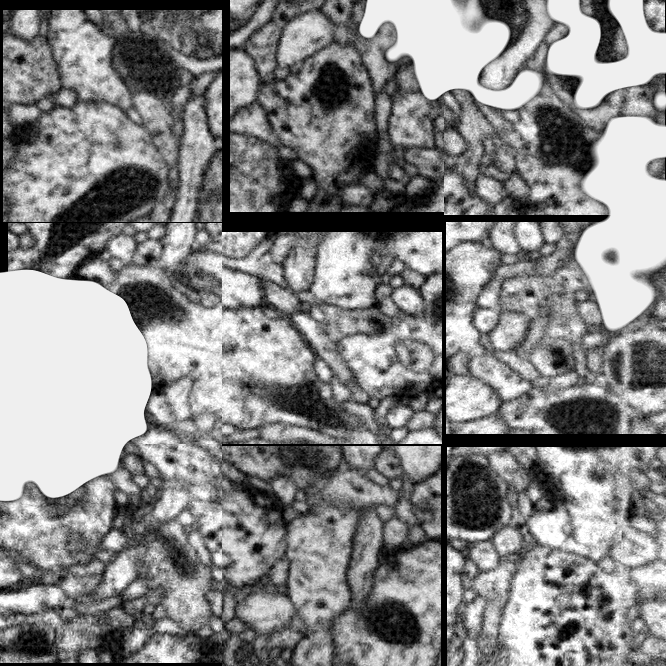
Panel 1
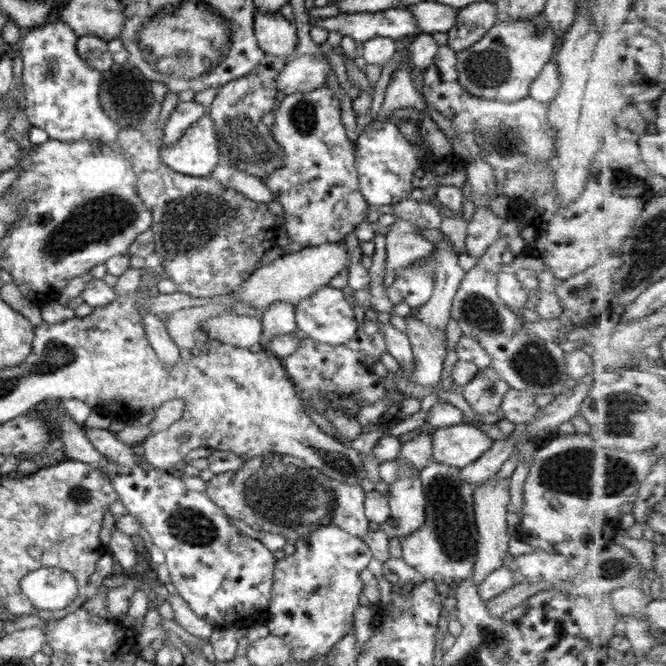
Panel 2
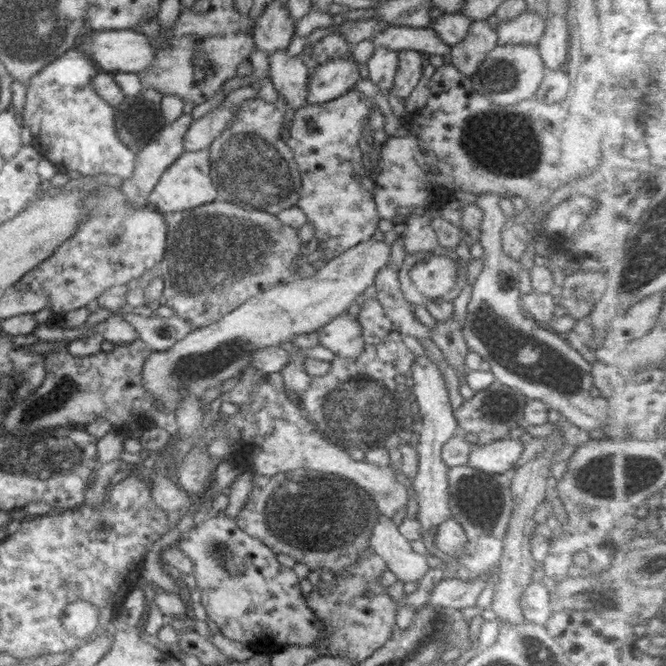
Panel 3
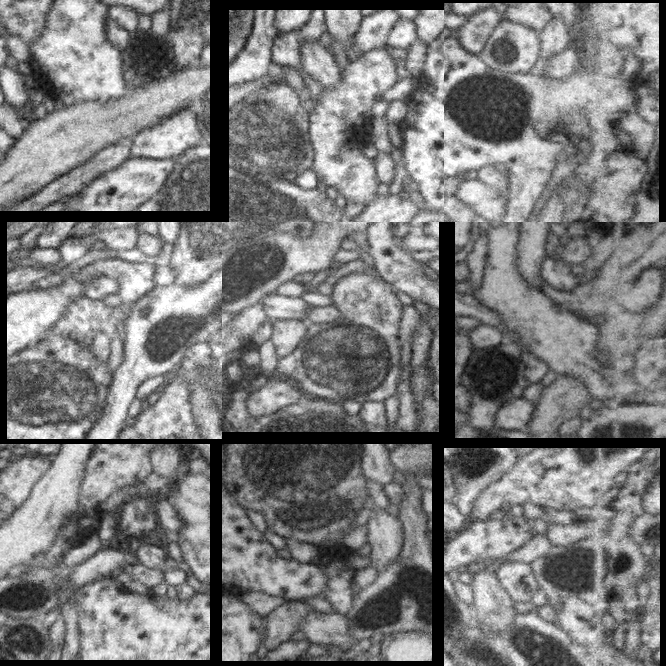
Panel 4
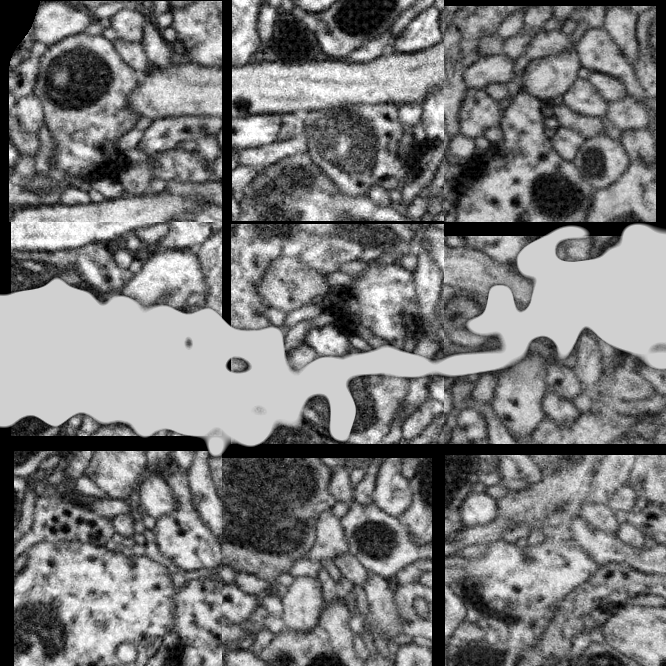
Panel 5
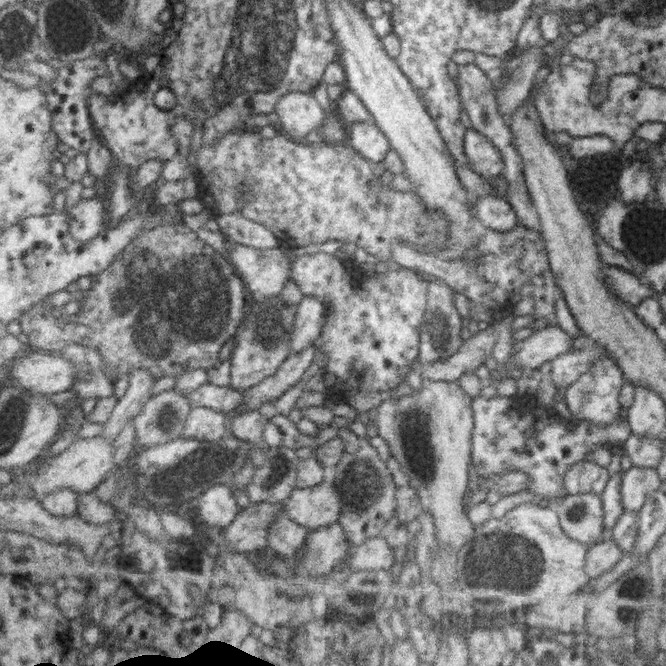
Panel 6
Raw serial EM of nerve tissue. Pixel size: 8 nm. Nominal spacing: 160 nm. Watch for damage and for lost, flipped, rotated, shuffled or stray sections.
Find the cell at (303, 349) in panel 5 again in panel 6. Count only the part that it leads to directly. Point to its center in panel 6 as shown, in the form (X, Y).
(263, 271)

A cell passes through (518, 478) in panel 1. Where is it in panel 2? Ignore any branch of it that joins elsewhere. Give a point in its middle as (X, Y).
(489, 501)

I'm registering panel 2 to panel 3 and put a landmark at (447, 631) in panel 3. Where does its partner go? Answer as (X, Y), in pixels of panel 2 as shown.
(417, 619)

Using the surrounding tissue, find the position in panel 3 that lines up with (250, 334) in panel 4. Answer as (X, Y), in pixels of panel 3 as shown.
(264, 392)

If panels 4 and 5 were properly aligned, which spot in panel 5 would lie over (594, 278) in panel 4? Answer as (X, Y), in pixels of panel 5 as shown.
(585, 408)

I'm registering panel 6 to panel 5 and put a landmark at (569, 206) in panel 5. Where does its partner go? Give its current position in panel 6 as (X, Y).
(535, 496)

